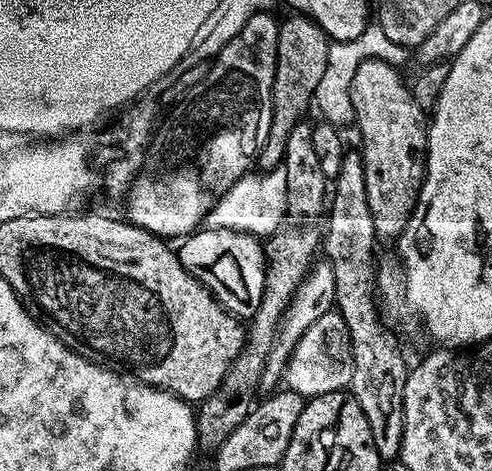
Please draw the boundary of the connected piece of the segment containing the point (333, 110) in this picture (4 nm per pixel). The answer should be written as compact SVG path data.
M369 23L364 32L356 40L332 42L329 49L329 63L326 65L324 78L317 85L313 103L318 107L322 120L329 122L336 128L344 128L343 125L352 126L355 122L355 108L352 103L352 83L356 75L357 67L367 58L379 58L396 67L409 59L410 48L406 45L397 44L389 35L381 29L377 23Z

